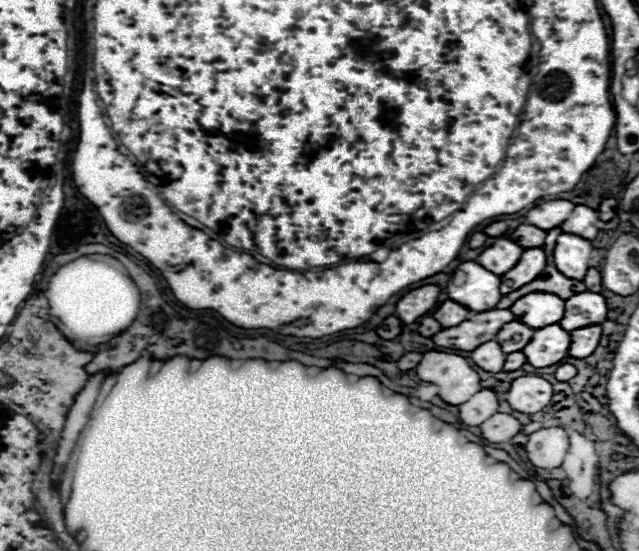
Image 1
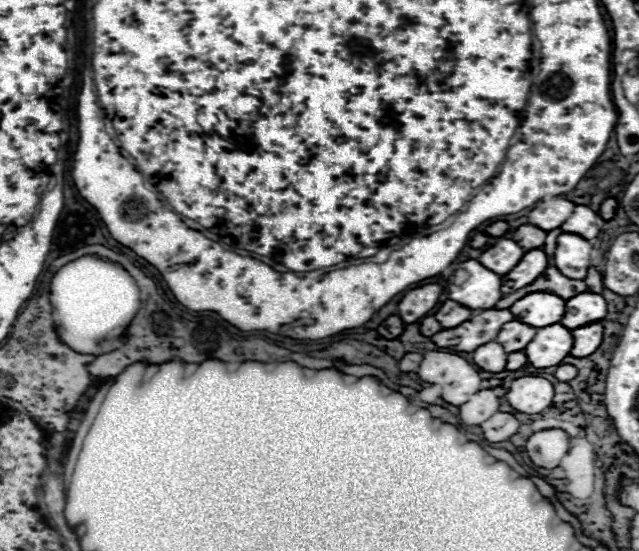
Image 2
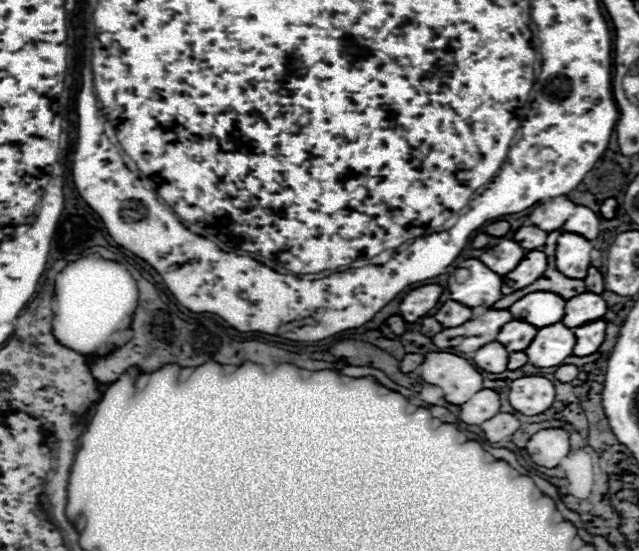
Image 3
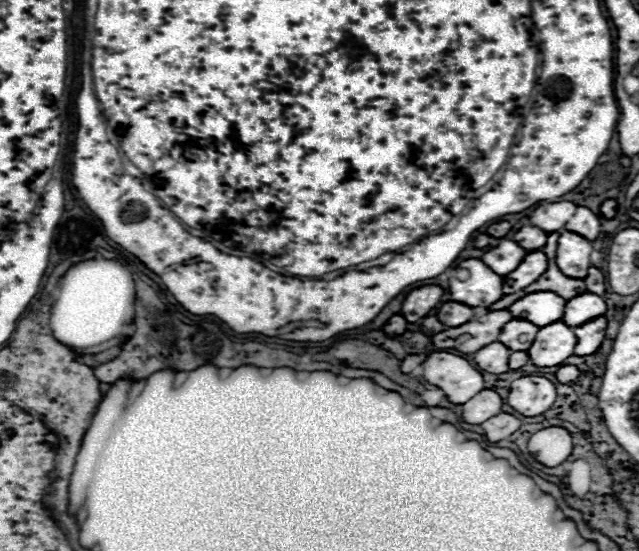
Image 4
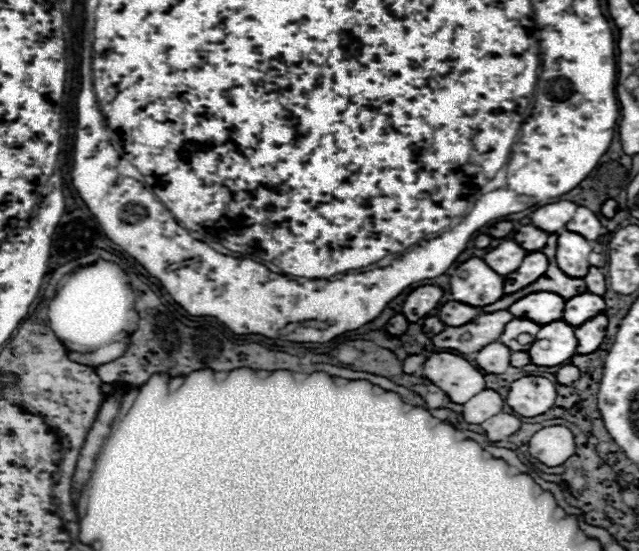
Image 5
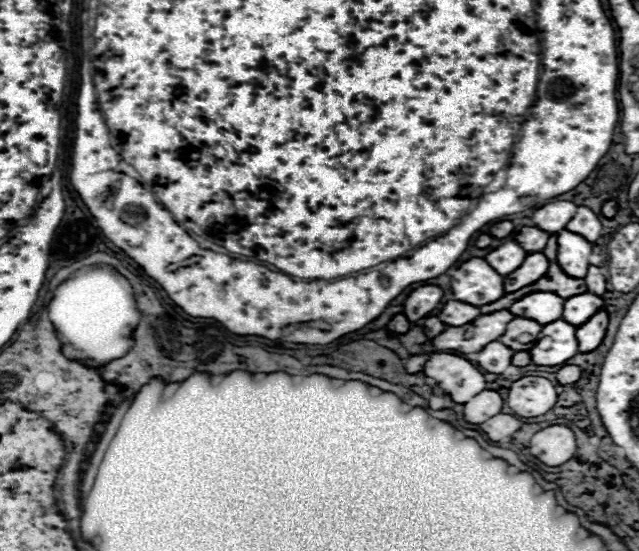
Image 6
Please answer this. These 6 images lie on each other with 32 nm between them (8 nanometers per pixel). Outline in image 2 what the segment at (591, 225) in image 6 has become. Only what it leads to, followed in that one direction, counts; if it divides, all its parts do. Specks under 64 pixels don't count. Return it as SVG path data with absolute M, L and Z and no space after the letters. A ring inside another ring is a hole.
M576 206L572 216L560 228L562 228L562 232L578 234L578 236L584 236L586 240L592 240L600 232L598 224L600 224L600 216L592 208L588 208L588 206Z

